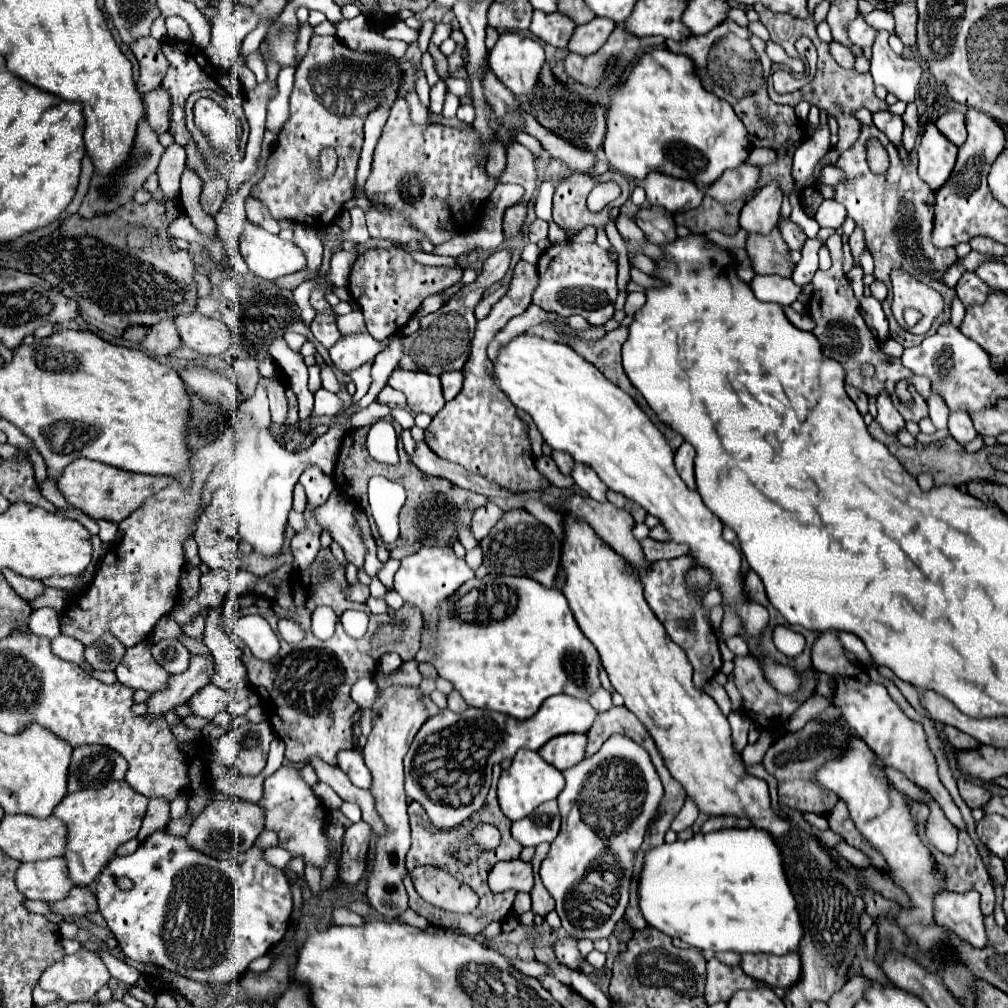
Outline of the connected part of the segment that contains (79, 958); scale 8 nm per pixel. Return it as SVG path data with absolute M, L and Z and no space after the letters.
M79 950L47 968L39 978L39 984L43 990L57 992L65 1002L85 1002L93 1000L109 978L107 966L95 952Z

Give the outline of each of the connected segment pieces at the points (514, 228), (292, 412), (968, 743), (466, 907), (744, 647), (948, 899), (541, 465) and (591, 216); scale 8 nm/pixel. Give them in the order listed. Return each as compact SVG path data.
M519 204L519 206L511 206L505 212L505 220L503 220L503 230L505 230L505 238L515 238L523 226L527 214L527 204Z
M291 388L286 389L286 397L288 400L287 426L289 426L289 428L293 428L293 426L295 426L295 422L299 420L297 398L295 398L295 394Z
M945 726L945 732L947 732L949 742L951 742L957 750L973 750L973 748L979 748L979 746L981 746L975 738L963 734L961 730L957 730L957 728L953 728L953 726Z
M414 868L409 874L420 897L435 907L469 914L479 904L479 896L473 892L473 888L459 882L455 876L441 868Z
M731 636L731 638L727 638L727 646L729 646L729 650L731 650L735 656L747 656L747 654L749 654L748 644L741 636Z
M937 892L933 898L935 922L947 926L951 932L969 944L983 948L987 942L983 914L979 910L979 892Z
M543 456L541 460L537 460L537 468L541 470L541 474L543 474L543 476L545 476L545 478L553 484L553 486L559 486L559 488L569 488L569 486L573 486L573 484L575 484L571 476L565 476L565 474L561 474L561 472L559 472L557 464L553 462L553 458Z
M571 174L561 178L553 196L553 220L561 228L581 230L585 226L605 226L609 222L609 208L589 212L585 200L597 180L587 174Z

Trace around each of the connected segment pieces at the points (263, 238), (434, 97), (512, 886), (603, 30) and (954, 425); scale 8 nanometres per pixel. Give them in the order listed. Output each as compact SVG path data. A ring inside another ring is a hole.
M247 222L241 236L241 254L249 270L265 280L277 280L307 266L305 254L293 242L263 232L251 222Z
M439 80L433 88L431 88L431 112L433 114L441 114L441 110L443 110L443 100L445 100L445 82L443 80Z
M523 860L497 862L489 872L489 888L493 892L505 892L505 890L531 892L533 888L531 864Z
M595 18L587 24L577 26L569 40L569 50L581 56L593 54L595 50L601 48L601 44L605 44L607 36L615 30L615 26L617 24L609 18Z
M951 412L951 416L949 416L949 432L961 446L965 446L967 442L977 438L973 422L971 422L969 416L965 416L965 412Z

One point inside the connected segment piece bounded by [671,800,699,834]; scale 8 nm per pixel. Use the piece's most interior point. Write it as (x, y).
(688, 815)

